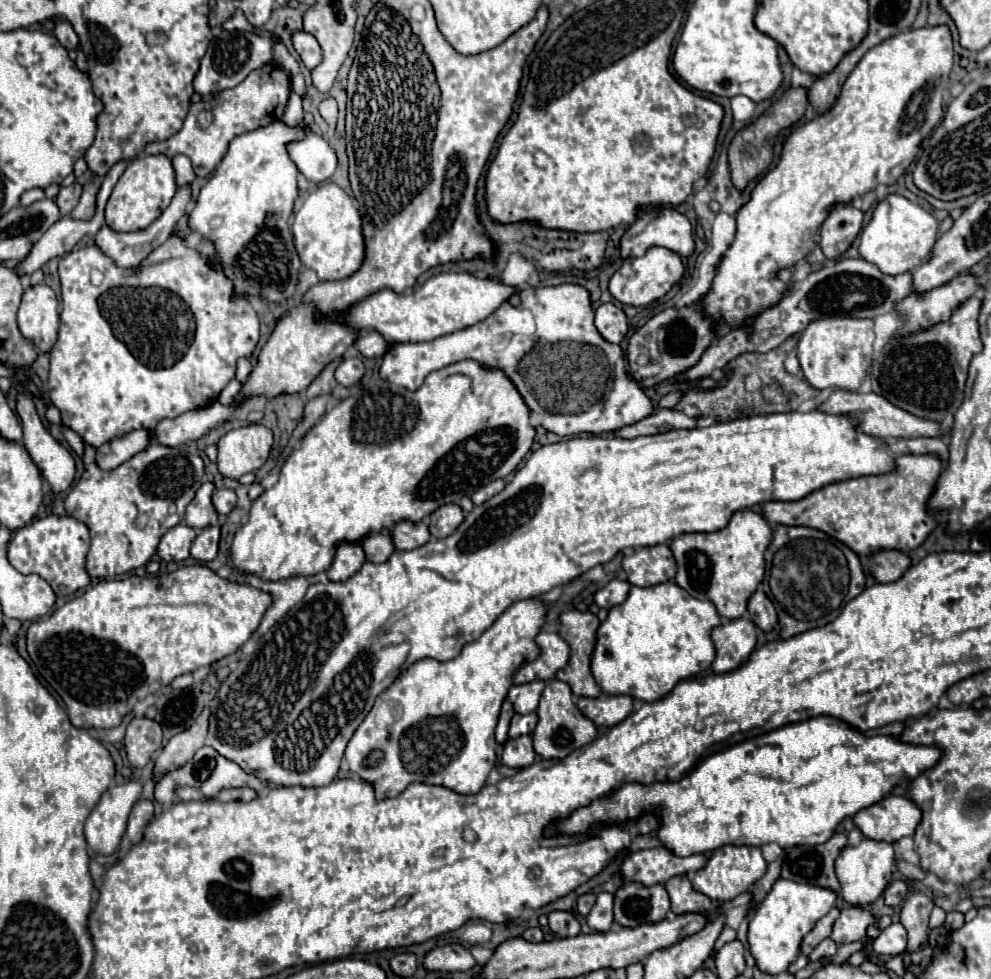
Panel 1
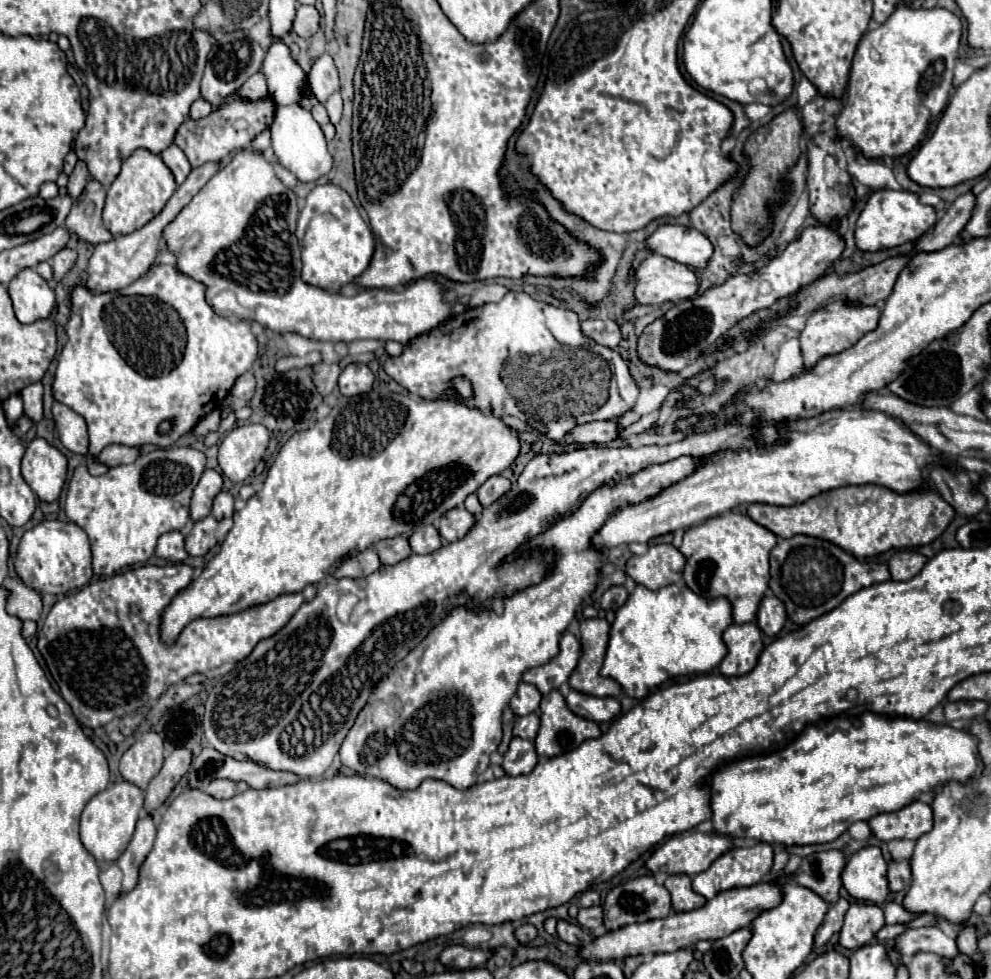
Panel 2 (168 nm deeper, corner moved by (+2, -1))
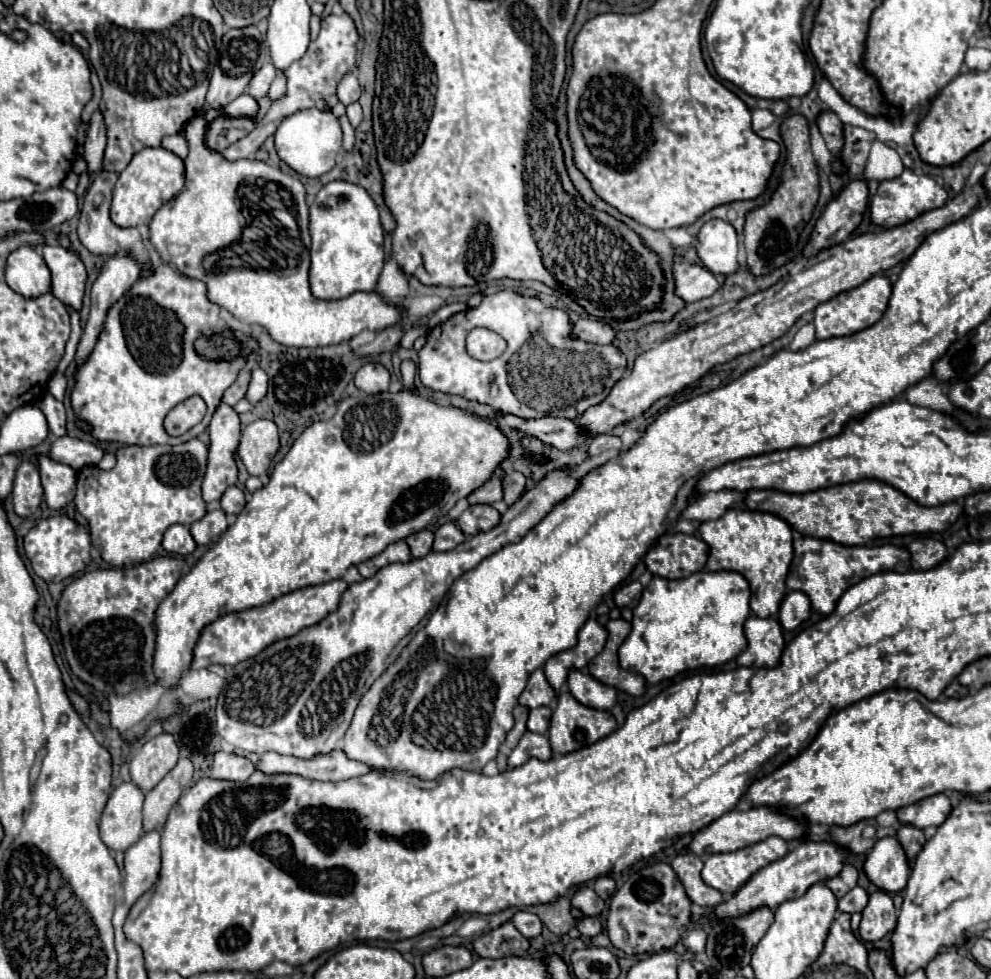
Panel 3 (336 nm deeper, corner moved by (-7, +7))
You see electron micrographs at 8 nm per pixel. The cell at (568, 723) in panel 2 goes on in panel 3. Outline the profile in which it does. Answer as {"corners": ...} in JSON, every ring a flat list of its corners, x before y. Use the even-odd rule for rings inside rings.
{"corners":[[568,691,558,695,558,705,552,713,552,721,550,721,550,729,548,729,548,739,552,745,552,751,558,755,588,747,592,743,596,743,598,739,610,735,616,729,616,719,608,713,608,711,598,711,592,707,586,707,582,703,578,703]]}

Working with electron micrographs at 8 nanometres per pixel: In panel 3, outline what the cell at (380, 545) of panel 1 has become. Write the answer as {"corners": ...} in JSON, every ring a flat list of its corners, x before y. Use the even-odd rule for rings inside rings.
{"corners":[[422,529,422,531,414,533,414,535,408,535,404,541,410,547,412,557,424,557,432,549,432,531]]}

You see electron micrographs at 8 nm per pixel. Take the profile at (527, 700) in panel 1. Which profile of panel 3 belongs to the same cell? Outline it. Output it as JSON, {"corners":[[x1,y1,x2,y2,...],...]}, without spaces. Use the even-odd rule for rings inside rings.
{"corners":[[536,669,530,679,528,679,528,685,524,689,524,693,520,695,518,703,520,705,526,705,530,709,534,707,542,707,542,705,550,705,556,697,556,691,550,687,550,683,546,681,542,669]]}

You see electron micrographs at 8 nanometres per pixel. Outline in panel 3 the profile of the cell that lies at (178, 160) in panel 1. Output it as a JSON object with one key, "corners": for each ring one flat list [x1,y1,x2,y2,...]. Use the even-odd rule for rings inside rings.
{"corners":[[170,135,170,137,166,137,164,141,162,141,162,147,164,149,168,149,168,151,172,151,172,153,176,153,180,159,186,159,186,155,188,155,188,143,186,143,186,137,184,135]]}

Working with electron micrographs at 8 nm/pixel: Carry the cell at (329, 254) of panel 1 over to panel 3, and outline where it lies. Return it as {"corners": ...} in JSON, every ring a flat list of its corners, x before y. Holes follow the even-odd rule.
{"corners":[[348,181,326,183,310,205,310,287,318,299,344,299,356,291,374,291,384,267,384,229,378,209,364,187]]}

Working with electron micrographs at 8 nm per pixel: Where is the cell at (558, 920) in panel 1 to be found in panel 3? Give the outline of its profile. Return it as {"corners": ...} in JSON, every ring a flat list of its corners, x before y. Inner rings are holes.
{"corners":[[584,917,576,923,578,931,584,935,584,937,596,937,600,931,602,931,602,925,596,917]]}

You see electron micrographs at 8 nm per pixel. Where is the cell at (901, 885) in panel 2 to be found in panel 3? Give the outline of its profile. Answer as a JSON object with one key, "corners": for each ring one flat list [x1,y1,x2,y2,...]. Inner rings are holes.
{"corners":[[902,825,898,829,898,841,906,853,906,859,908,863,912,865,916,855,922,851,924,843,926,843,926,837,922,833,922,829,916,829,916,827,910,827,910,825]]}

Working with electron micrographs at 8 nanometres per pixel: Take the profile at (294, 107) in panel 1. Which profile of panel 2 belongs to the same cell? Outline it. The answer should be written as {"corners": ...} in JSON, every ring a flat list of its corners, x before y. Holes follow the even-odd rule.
{"corners":[[297,103,289,107,279,107,275,111,275,119,271,125,271,141,273,141,271,145,273,145,275,157,279,159,279,163,303,183,317,181,319,177,329,173,333,165,333,157,327,151,327,141,325,141,325,135,319,123,311,117,309,111,305,111]]}

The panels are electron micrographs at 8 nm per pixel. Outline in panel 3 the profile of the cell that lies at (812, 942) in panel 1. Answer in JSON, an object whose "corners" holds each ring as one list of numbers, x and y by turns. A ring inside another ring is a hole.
{"corners":[[854,887,838,901,838,911,860,913,866,907,866,903,868,903,868,893,862,887]]}

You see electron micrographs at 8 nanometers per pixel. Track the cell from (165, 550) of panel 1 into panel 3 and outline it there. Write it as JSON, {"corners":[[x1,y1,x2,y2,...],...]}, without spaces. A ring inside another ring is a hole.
{"corners":[[172,525,166,529,164,533,164,541,162,547,168,553,178,553,178,555,188,555,196,549,196,543,188,531,186,525]]}

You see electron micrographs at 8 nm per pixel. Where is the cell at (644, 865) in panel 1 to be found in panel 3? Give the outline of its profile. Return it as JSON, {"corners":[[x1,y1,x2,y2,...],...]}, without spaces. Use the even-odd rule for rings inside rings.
{"corners":[[752,807,748,811,730,811,722,817,718,817,716,821,708,823,706,827,702,827,698,833,694,833,692,843,688,845,688,851,702,857,702,855,712,855,712,853,726,853,726,851,738,851,742,847,748,847,752,843,758,843,770,835,782,837,786,841,790,839,798,839,802,837,804,831,804,823,802,821,794,821,782,813,776,813,768,807]]}

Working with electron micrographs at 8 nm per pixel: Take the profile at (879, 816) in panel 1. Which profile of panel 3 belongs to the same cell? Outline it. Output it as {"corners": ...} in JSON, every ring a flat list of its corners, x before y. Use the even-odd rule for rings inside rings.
{"corners":[[938,793,938,795,922,799,914,805,898,809,896,817,898,817,900,825,912,825,912,827,918,827,918,829,924,829,924,827,930,827,930,825,938,827,938,825,944,823,950,809,952,807,950,807,948,797,944,793]]}

